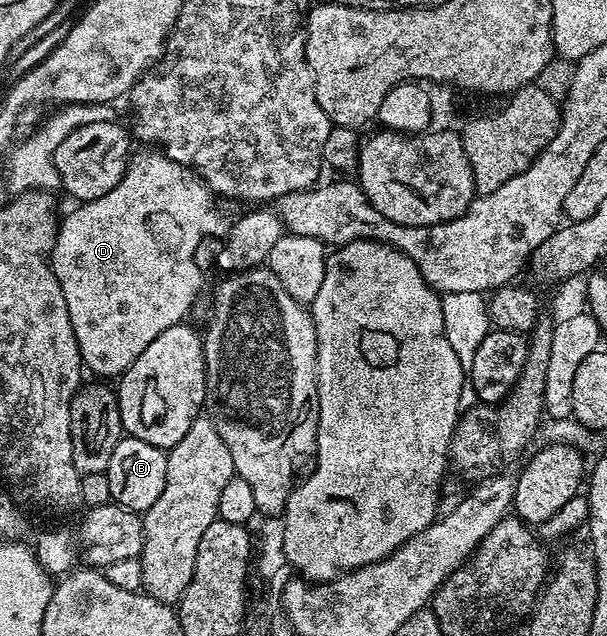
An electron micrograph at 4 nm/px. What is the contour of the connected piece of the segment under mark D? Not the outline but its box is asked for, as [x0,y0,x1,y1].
[50,150,228,377]

